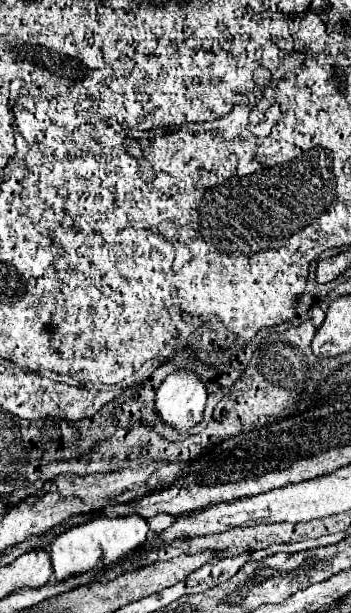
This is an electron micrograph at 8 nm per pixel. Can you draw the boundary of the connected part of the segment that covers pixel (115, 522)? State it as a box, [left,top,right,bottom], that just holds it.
[49,514,147,582]

